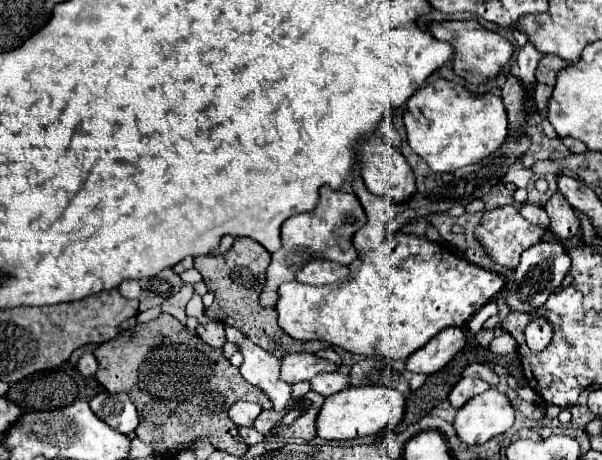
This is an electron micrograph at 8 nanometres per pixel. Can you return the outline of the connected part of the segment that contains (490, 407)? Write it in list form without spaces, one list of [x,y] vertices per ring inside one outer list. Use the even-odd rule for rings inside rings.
[[[490,388],[478,398],[466,402],[462,410],[458,410],[454,428],[464,444],[484,444],[492,436],[504,434],[514,424],[514,406],[510,398],[496,388]]]

